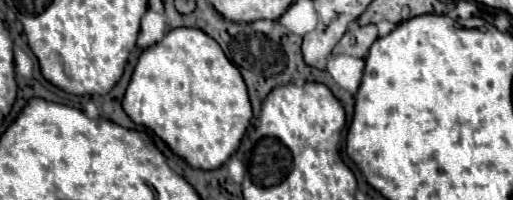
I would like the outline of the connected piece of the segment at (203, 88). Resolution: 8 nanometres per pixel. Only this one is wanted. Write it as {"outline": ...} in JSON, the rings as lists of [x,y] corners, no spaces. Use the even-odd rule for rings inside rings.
{"outline":[[[197,28],[169,30],[161,42],[143,50],[127,86],[123,110],[135,124],[153,130],[175,154],[185,158],[193,168],[201,170],[217,170],[229,160],[229,156],[239,148],[253,116],[241,72],[229,62],[221,46]]]}

